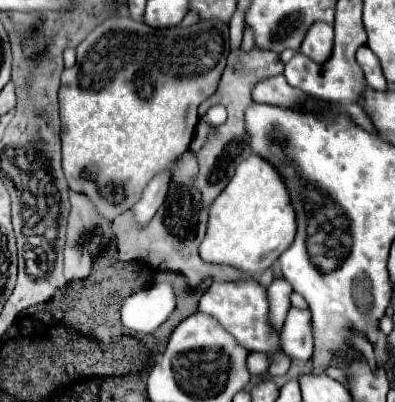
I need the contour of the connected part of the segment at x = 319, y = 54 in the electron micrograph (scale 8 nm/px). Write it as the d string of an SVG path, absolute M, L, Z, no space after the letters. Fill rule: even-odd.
M320 22L320 24L312 26L312 30L308 30L308 34L300 46L300 52L318 64L324 64L330 58L332 48L334 48L332 26Z

